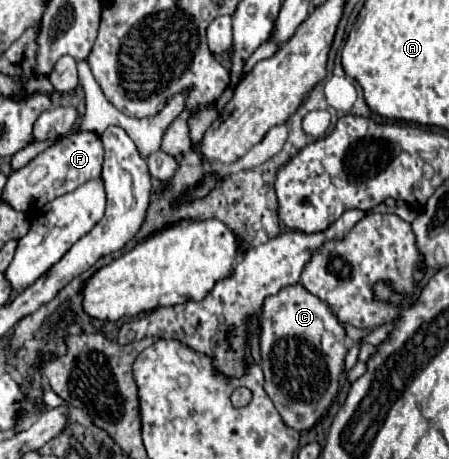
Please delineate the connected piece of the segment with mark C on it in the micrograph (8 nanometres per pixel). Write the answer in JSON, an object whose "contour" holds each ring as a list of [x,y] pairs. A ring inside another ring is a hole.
{"contour":[[[290,284],[282,288],[276,296],[266,298],[262,310],[262,336],[260,336],[260,350],[262,350],[262,370],[266,378],[266,390],[272,398],[278,414],[282,416],[284,424],[296,432],[312,428],[318,418],[328,410],[336,392],[340,374],[344,370],[344,358],[348,354],[346,348],[346,330],[340,324],[338,316],[324,304],[318,296],[312,296],[302,284]]]}

